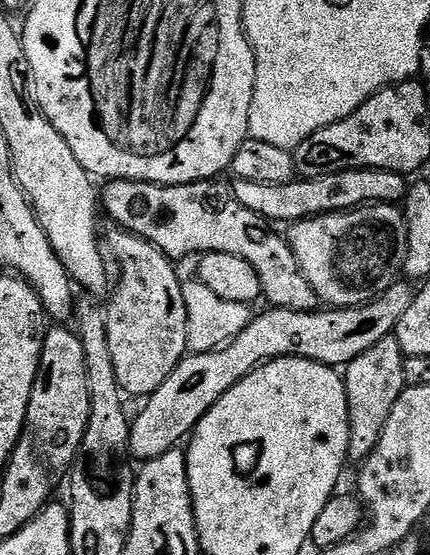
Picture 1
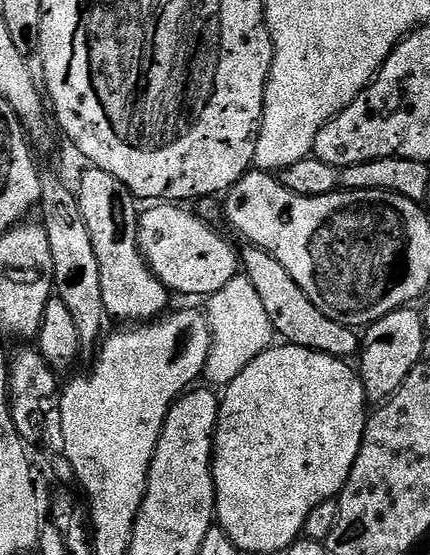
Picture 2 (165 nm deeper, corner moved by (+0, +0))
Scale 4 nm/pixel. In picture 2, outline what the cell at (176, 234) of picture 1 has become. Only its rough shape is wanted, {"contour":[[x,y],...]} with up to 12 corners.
{"contour":[[248,246],[243,271],[281,341],[341,358],[361,337],[326,318],[278,258]]}

